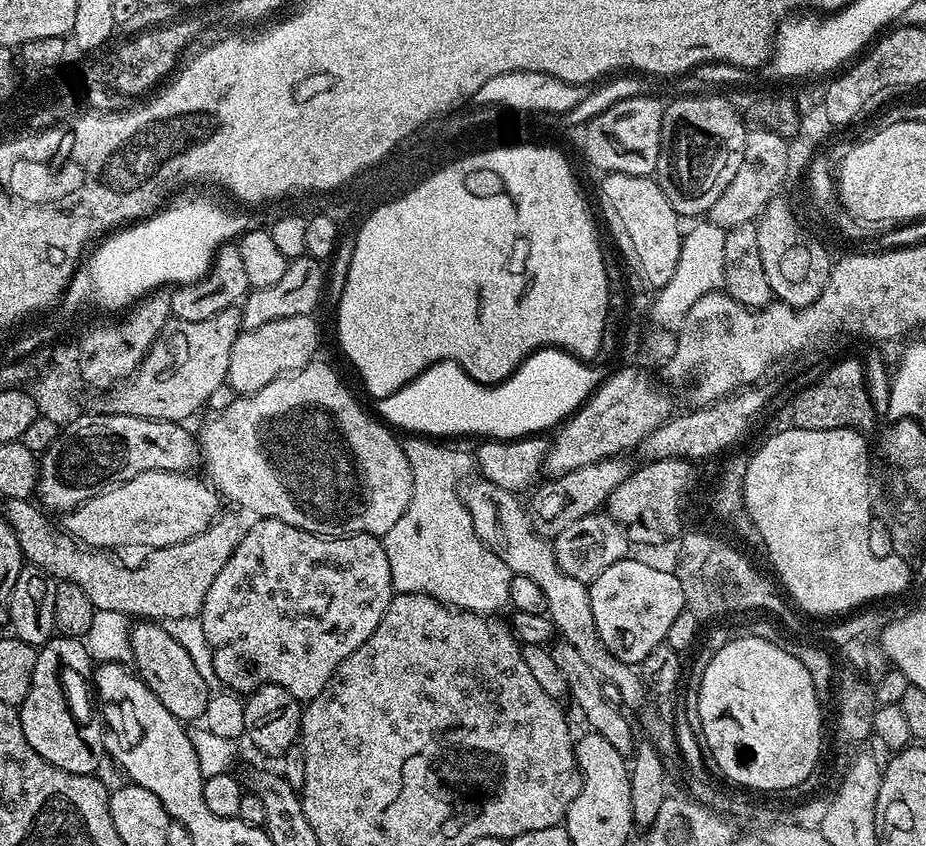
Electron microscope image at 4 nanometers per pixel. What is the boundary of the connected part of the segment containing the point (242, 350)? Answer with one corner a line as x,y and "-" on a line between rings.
315,315
291,316
266,322
266,326
244,328
230,350
228,385
237,394
249,396
279,376
291,374
313,363
315,356
312,355
320,348
320,328
316,325
316,319

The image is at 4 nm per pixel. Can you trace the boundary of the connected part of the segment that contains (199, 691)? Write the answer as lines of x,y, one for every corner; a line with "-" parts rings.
158,622
137,624
140,625
137,628
135,625
130,632
131,663
140,679
156,695
158,702
162,702
162,706
166,706
166,710
174,714
174,718
178,718
181,722
199,721
206,710
210,685
202,678
202,674
198,674
190,654
186,654
186,649
174,638
170,638
167,627

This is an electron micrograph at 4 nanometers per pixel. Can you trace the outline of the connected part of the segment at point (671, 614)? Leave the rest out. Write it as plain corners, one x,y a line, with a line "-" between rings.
625,558
614,562
614,566
609,566
604,573
598,574
598,578
594,578
594,582
588,585
588,593
590,607
594,609
594,622
606,650
610,650
614,658
636,666
644,661
650,650
664,644
666,630
670,630
674,618
678,618
678,614
685,611
685,605
682,588
672,570
667,567
655,568
652,564
643,564
640,560
632,559

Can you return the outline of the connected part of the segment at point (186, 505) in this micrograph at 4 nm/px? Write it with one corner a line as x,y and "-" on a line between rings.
147,472
99,492
63,517
62,527
90,548
161,548
202,534
221,515
222,497
211,483
187,472

